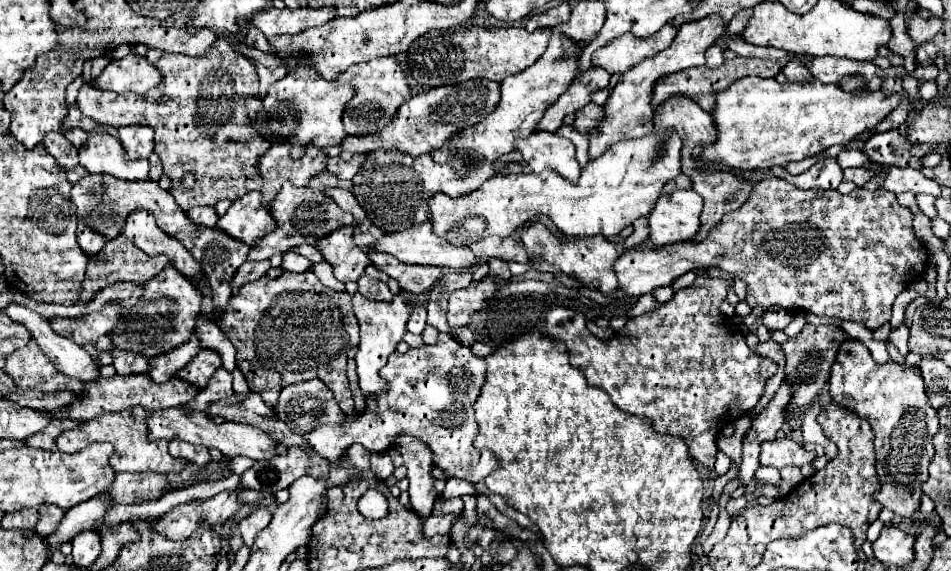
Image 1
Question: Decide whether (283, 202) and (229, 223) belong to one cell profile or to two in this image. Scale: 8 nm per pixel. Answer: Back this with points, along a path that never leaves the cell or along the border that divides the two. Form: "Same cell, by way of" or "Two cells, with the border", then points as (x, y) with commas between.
Two cells, with the border (249, 248), (254, 248), (257, 242), (263, 239), (264, 235), (271, 233), (277, 227), (277, 223), (274, 221), (268, 207)

